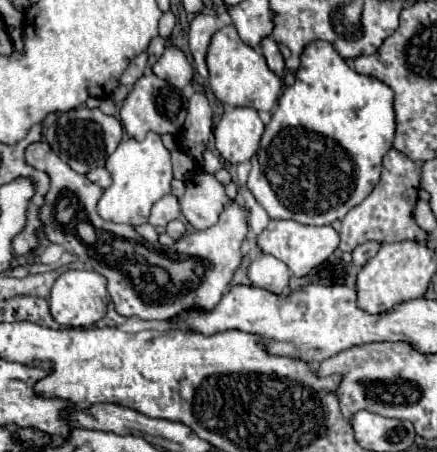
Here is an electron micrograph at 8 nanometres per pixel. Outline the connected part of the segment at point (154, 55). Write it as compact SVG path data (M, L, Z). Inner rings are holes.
M155 36L155 38L151 40L151 44L149 44L149 48L147 48L149 66L153 66L153 64L161 58L161 54L163 54L163 50L165 50L165 44L167 44L167 40L161 38L161 36Z

